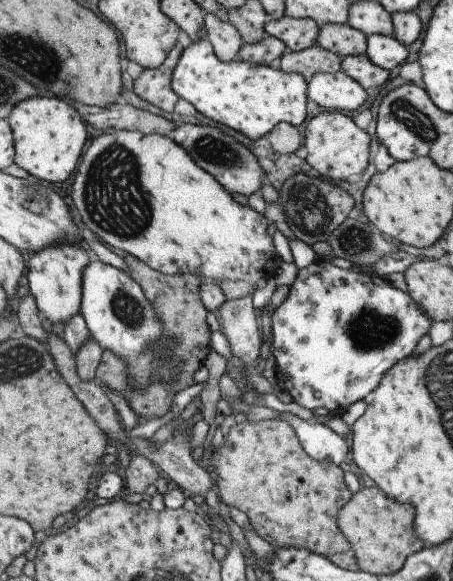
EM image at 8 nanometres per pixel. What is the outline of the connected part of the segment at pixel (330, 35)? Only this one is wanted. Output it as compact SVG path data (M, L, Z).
M326 24L319 28L317 44L337 53L341 59L366 53L367 36L350 24Z

